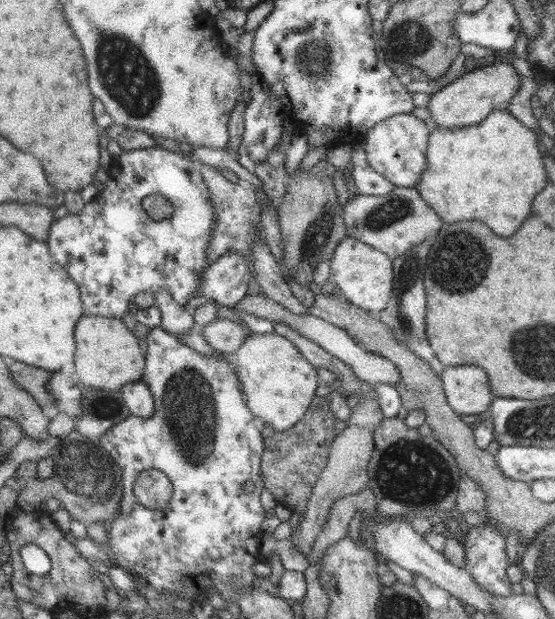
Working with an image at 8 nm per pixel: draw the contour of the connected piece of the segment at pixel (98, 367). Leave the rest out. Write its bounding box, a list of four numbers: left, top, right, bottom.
[75,314,145,393]

